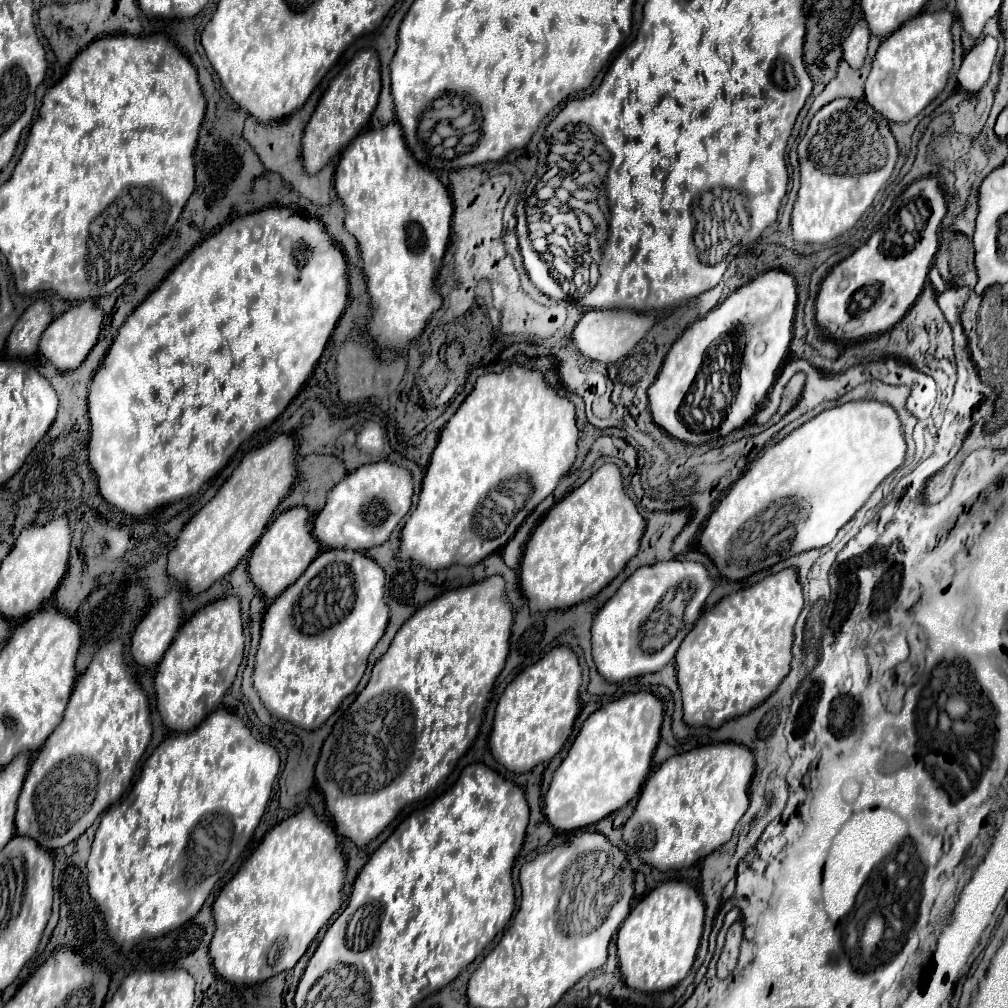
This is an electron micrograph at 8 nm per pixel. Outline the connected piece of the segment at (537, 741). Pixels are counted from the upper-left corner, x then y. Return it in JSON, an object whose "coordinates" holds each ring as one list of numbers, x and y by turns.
{"coordinates":[[556,646,536,664,524,668,508,684,496,706,490,734,494,758,512,772,528,772,540,762,550,762,562,750,580,712,580,684,580,664,568,646]]}

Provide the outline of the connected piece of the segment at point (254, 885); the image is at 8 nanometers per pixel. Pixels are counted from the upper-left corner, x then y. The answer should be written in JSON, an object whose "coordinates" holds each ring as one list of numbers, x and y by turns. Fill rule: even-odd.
{"coordinates":[[308,806,294,816,276,824,236,872,236,876,220,890,214,902,216,932,210,942,210,956,216,972,234,984,258,984,276,976,302,958,320,928,340,910,340,894,346,878,346,860,334,826,316,816]]}

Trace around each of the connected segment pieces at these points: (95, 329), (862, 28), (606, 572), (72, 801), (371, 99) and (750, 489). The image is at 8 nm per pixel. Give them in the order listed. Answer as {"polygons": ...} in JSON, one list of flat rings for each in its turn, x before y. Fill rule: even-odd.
{"polygons":[[[82,300,78,306,70,308,68,312,64,312,60,318,56,318,46,330,44,336,40,340,40,352,58,368,58,370,76,370,86,356,90,354,90,350,94,348,98,334,100,334,100,326,102,326,102,310,90,302,90,300]],[[858,20,856,26,852,28,850,36,842,44,842,58,852,66,860,68,866,58,866,48,868,48,868,38,870,38,870,28,866,20]],[[614,464,600,466,580,488,576,488,566,498,562,498,546,514,546,518,536,526,536,530,532,532,526,544,522,566,520,566,520,586,526,598,530,600,530,610,532,612,562,610,596,596,638,554,644,526,646,526,644,518,638,514,634,502,628,498,624,490,622,474,618,466]],[[106,642,92,658,84,674,78,676,76,688,66,706,60,726,50,734,46,744,40,748,36,760,32,762,16,808,16,830,18,834,30,836,46,850,58,850,74,842,84,834,94,820,114,802,120,800,124,790,130,786,134,770,150,742,152,724,148,698,134,678,134,672,124,662,122,642]],[[364,50,352,58,342,72,330,82,328,90,320,98,310,122,306,124,302,138,302,158,304,170,308,174,320,172,332,156,340,154,352,138,356,138,366,126,378,104,380,94,380,60,374,50]],[[858,400,824,410,790,432,784,440,770,446,766,454,732,486,708,518,706,528,700,534,700,546,714,560,714,564,718,554,716,568,728,580,742,580,784,558,824,548,866,504,878,484,904,464,904,456,904,428,890,404,878,400]]]}

